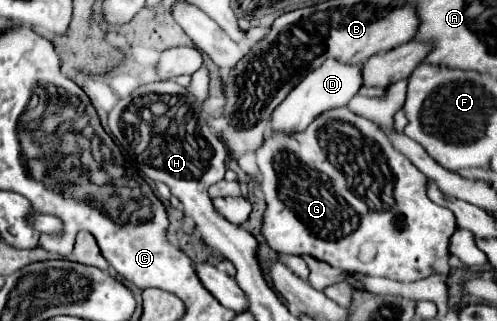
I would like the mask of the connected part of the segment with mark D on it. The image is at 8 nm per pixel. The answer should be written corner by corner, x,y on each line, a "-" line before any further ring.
328,59
328,63
322,63
316,71
308,73
290,93
288,97
276,107
272,115
272,129
284,131
284,133
294,133
294,131
304,131
316,115
324,113
326,109
346,105
362,87
362,75
360,75
360,65
350,65
350,63
340,63
338,59

